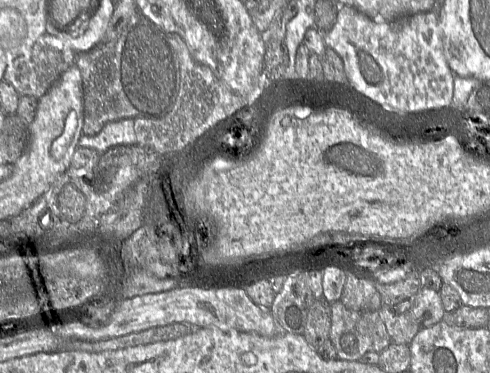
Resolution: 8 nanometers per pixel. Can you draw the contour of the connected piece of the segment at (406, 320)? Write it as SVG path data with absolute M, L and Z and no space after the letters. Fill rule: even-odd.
M382 305L379 309L380 316L391 337L391 343L409 345L422 327L418 324L412 311L395 314L391 307Z

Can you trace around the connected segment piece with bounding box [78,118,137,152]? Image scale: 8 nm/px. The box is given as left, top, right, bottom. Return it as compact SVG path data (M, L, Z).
M123 118L107 123L96 135L82 135L78 142L78 147L91 148L98 152L105 152L115 146L129 145L137 145L134 118Z

